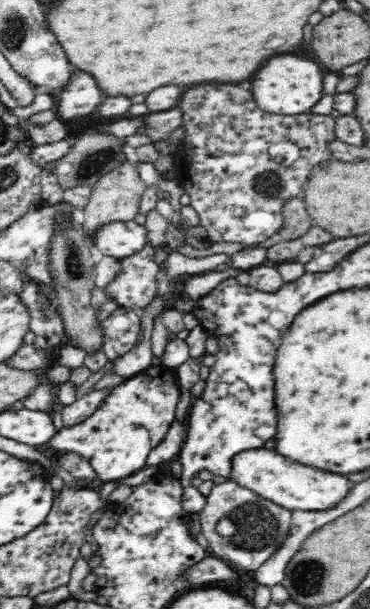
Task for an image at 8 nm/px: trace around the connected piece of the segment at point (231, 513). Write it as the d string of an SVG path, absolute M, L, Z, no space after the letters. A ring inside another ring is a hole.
M227 480L214 485L203 500L204 506L198 513L201 533L209 542L209 552L223 560L230 560L238 571L260 568L287 537L291 510L238 486L234 481Z

